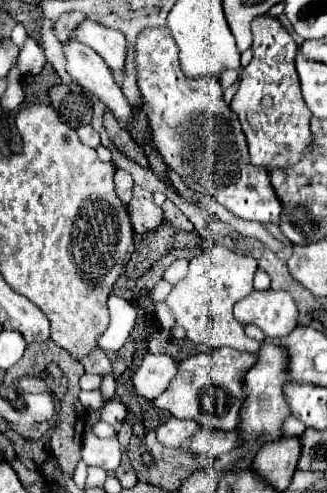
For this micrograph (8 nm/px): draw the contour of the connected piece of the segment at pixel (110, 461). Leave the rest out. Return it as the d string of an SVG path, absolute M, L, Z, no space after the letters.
M85 427L83 443L81 443L81 459L87 465L103 467L105 471L115 471L119 461L121 461L121 447L115 437L111 439L101 439L93 435L93 427Z

